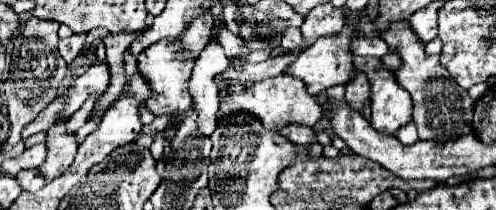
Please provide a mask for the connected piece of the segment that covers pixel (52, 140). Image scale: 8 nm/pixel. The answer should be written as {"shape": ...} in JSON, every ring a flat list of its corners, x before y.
{"shape":[[66,121,54,123,48,129,46,149,48,149,48,155,46,155,46,161,42,163,42,167,38,167,38,173,44,175,46,183,50,183,58,175,66,173,76,157,76,149,78,149,76,135,66,133]]}

